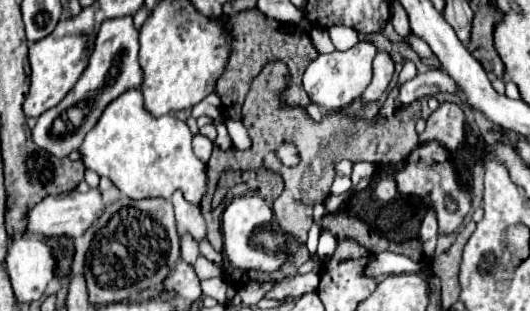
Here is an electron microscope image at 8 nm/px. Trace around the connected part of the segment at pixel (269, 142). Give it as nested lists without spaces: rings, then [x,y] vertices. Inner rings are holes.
[[[281,61],[269,63],[253,81],[247,101],[243,105],[241,123],[247,127],[251,137],[249,149],[231,147],[227,151],[213,147],[209,161],[225,161],[223,167],[269,167],[277,171],[283,181],[283,193],[273,201],[273,223],[271,227],[261,227],[261,247],[265,251],[281,251],[293,241],[305,243],[307,231],[313,225],[313,205],[323,203],[331,193],[331,183],[335,177],[333,165],[339,159],[351,161],[371,161],[371,163],[401,163],[413,147],[419,145],[419,137],[415,133],[415,119],[419,117],[417,105],[405,107],[399,117],[383,119],[383,121],[349,121],[341,111],[335,115],[325,115],[321,123],[313,123],[305,109],[281,109],[279,107],[279,91],[287,85],[287,67]],[[291,143],[295,145],[301,161],[295,167],[285,167],[275,151],[279,145]]]

